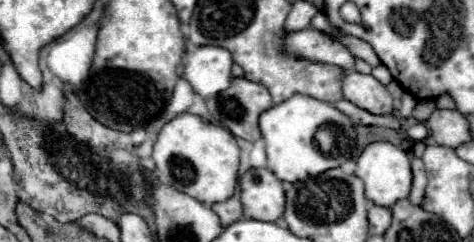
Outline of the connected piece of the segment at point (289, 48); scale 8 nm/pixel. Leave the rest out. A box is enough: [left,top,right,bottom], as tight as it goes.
[283,29,355,69]

